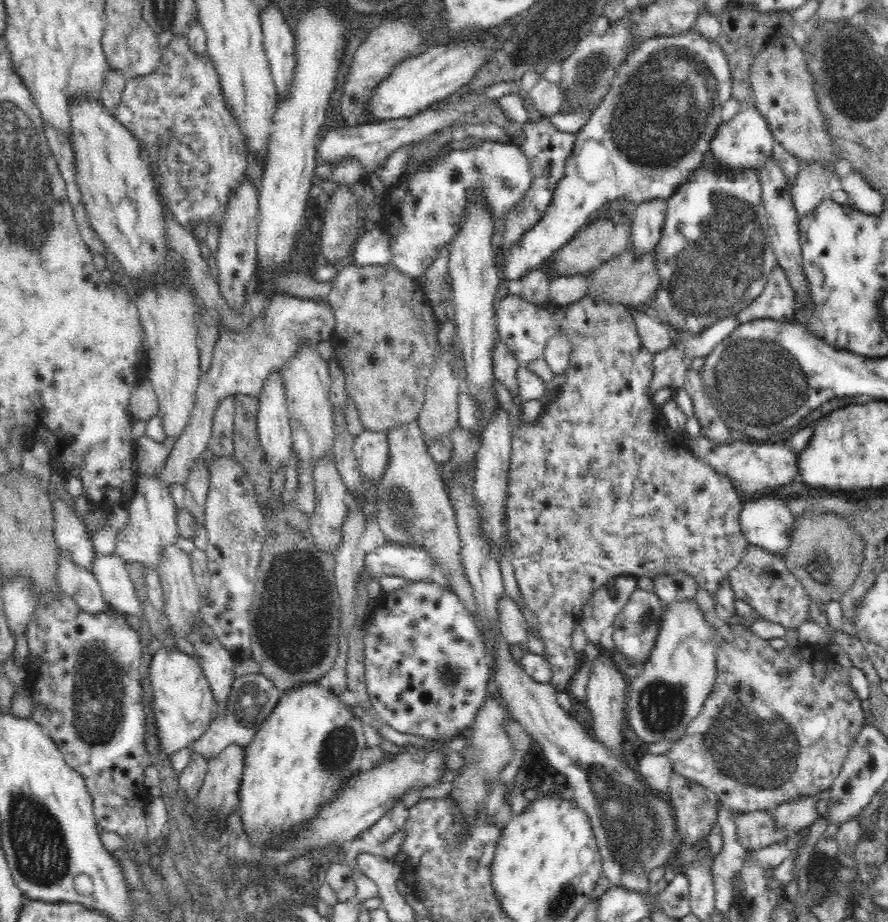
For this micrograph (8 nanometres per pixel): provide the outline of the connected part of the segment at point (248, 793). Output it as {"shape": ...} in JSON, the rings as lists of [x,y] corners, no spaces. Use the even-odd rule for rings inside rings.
{"shape":[[[325,678],[306,680],[281,694],[270,718],[260,724],[250,744],[245,746],[244,776],[238,792],[241,797],[241,820],[245,832],[250,834],[251,846],[260,848],[272,832],[288,830],[312,818],[316,808],[332,798],[342,782],[360,771],[362,752],[368,744],[362,731],[363,721],[354,715],[352,707],[332,690]]]}

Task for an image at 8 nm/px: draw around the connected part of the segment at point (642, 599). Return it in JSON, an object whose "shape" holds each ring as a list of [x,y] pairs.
{"shape":[[[638,586],[631,594],[628,602],[616,614],[613,621],[613,639],[616,650],[622,652],[631,663],[640,663],[648,658],[648,654],[650,654],[650,650],[654,646],[654,640],[658,635],[660,614],[662,614],[662,601],[659,596]]]}

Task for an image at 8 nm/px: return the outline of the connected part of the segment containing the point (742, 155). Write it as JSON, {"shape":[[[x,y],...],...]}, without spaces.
{"shape":[[[753,102],[744,104],[743,107],[727,122],[720,123],[718,134],[712,139],[712,153],[724,166],[732,168],[744,168],[753,166],[758,168],[764,165],[767,159],[773,155],[773,143],[775,138],[769,122],[762,116],[761,110]]]}

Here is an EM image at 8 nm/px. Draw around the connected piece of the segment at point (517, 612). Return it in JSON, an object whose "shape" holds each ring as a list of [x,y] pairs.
{"shape":[[[502,594],[496,602],[496,619],[499,628],[506,641],[513,646],[516,642],[524,644],[527,640],[528,623],[522,614],[521,608],[510,596]]]}

